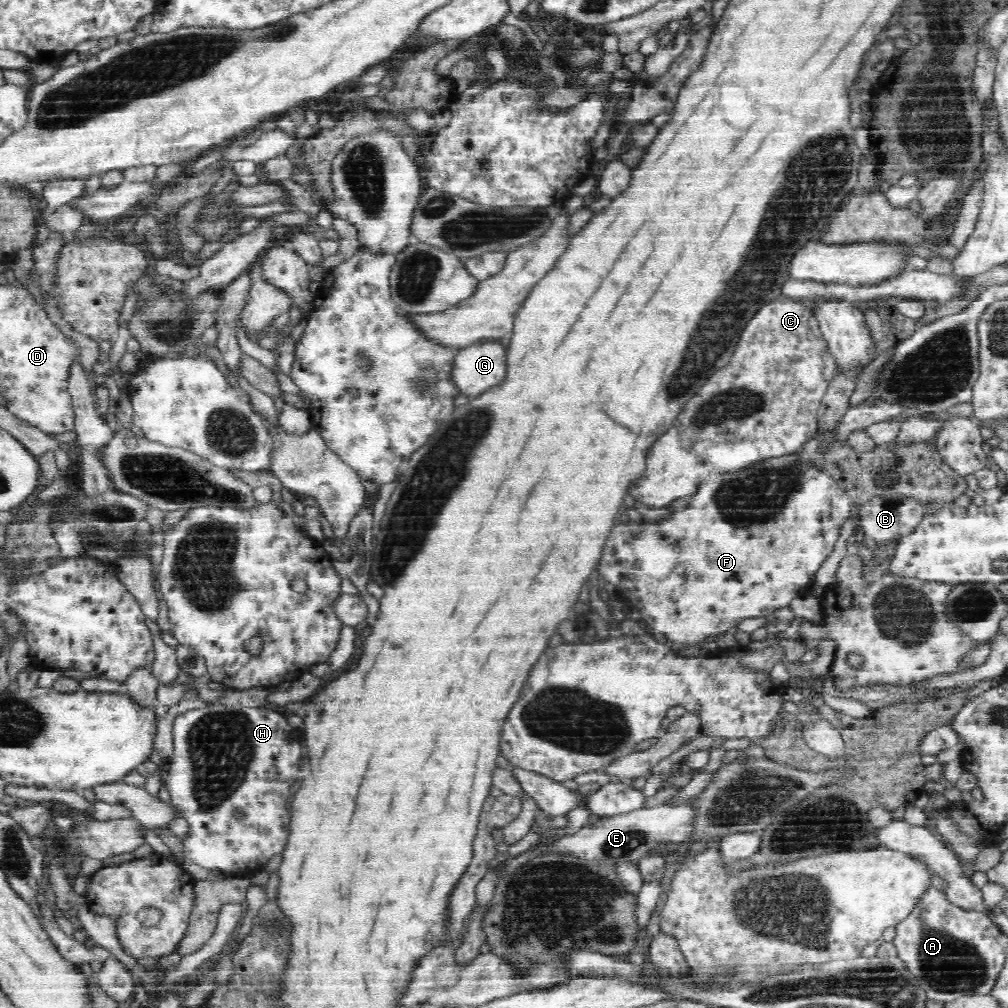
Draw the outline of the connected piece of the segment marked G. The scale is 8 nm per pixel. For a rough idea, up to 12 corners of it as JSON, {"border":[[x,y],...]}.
{"border":[[482,338],[459,350],[454,375],[476,397],[507,373],[503,338]]}

